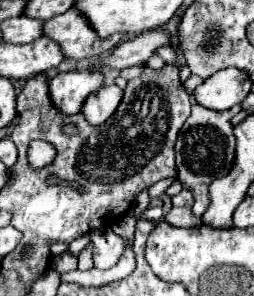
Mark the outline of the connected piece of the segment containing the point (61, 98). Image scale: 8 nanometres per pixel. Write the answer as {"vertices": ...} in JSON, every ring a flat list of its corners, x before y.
{"vertices":[[60,72,48,82,48,94,60,114,78,114,88,94,102,86,100,72]]}

